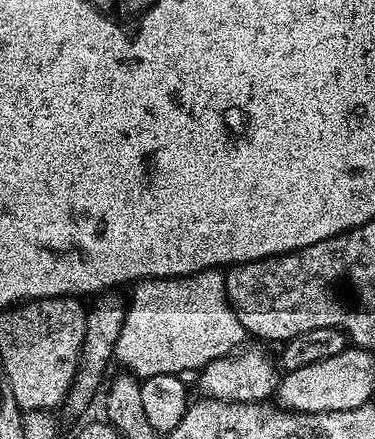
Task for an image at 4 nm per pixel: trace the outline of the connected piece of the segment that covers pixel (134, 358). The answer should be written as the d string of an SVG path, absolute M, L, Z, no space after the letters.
M221 269L202 270L187 278L145 278L142 282L133 283L130 292L124 328L120 328L114 358L117 365L118 362L122 365L120 367L123 371L129 372L138 380L161 374L186 376L189 370L201 371L209 362L235 353L245 343L242 341L247 341L244 324L240 324L226 295L226 275Z

